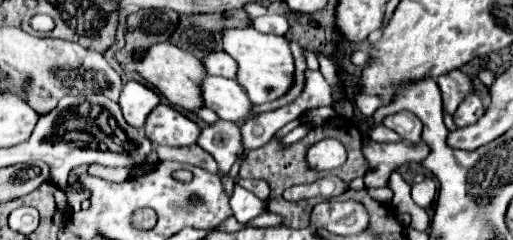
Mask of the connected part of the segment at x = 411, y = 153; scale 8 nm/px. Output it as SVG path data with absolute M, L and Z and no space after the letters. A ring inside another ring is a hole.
M366 139L362 147L363 155L368 161L368 173L364 175L366 187L388 187L388 179L402 165L412 161L424 161L428 157L428 147L408 147L408 143L377 143Z

